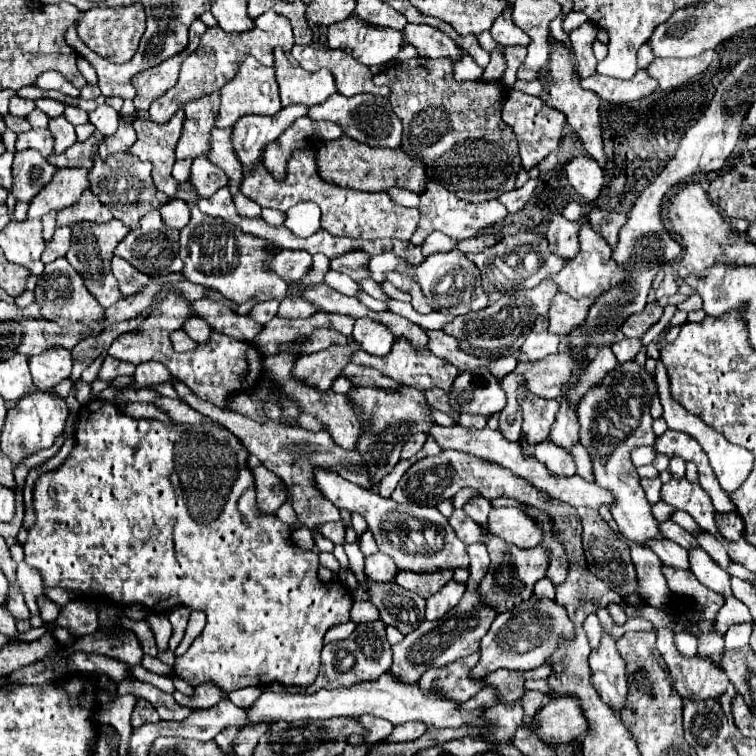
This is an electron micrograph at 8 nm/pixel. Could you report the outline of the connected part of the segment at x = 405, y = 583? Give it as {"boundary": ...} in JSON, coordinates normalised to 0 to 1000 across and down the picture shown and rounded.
{"boundary":[[[579,754],[579,757],[563,757],[563,759],[526,757],[526,762],[524,762],[524,770],[532,778],[545,780],[558,791],[566,791],[566,788],[577,786],[595,767],[598,767],[598,754]]]}

